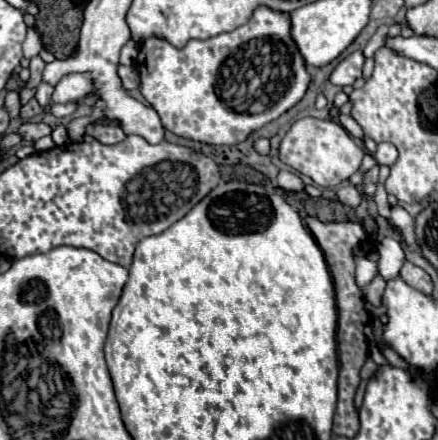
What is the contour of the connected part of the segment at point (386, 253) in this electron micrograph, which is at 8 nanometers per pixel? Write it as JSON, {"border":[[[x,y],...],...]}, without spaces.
{"border":[[[381,247],[379,249],[379,275],[385,281],[391,281],[399,275],[399,269],[405,261],[405,251],[399,247]]]}

